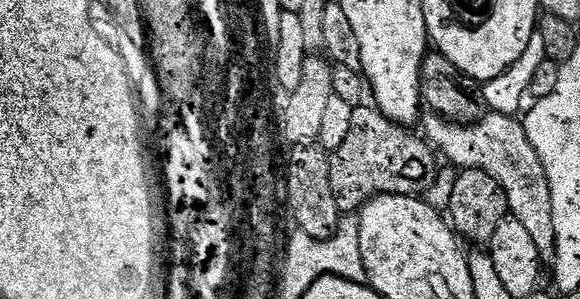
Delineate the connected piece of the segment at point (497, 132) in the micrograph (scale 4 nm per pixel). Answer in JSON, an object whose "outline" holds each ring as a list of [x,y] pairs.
{"outline":[[[427,114],[422,117],[422,135],[441,153],[448,165],[456,169],[479,168],[501,190],[507,199],[508,213],[529,230],[540,257],[547,258],[554,253],[553,204],[551,191],[545,178],[545,170],[537,152],[529,142],[522,123],[515,116],[484,115],[473,124],[453,124],[441,116]]]}

